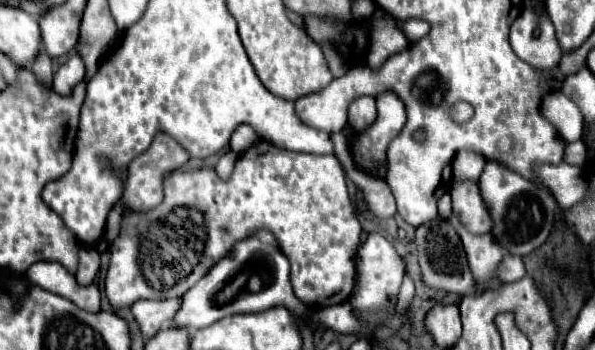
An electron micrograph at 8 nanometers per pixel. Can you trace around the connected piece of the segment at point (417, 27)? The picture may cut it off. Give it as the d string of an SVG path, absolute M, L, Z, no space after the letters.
M417 18L403 22L401 27L404 35L407 36L407 40L413 40L413 42L421 40L429 32L429 24L427 24L427 21L417 20Z

